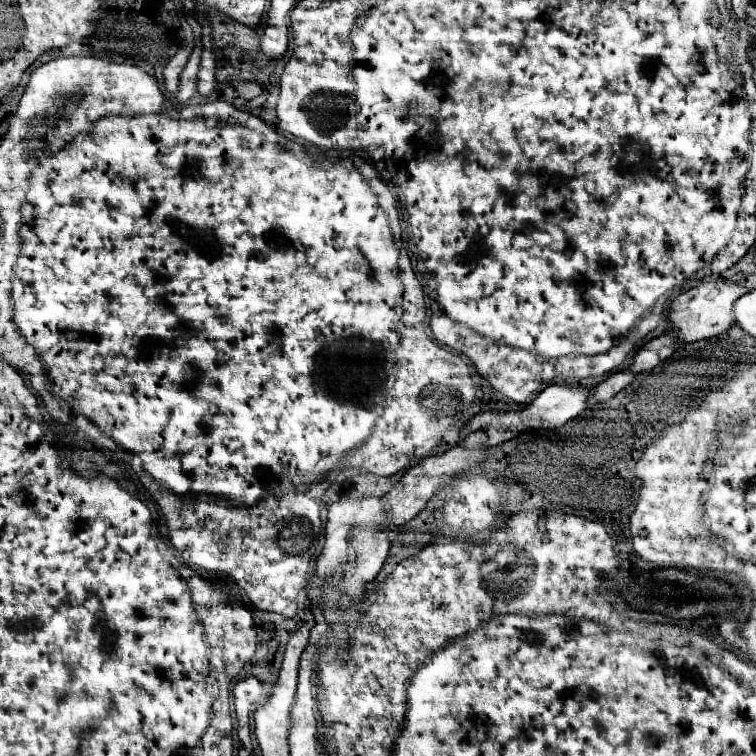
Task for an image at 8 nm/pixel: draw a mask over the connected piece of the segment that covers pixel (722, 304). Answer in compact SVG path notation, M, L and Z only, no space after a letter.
M701 282L699 286L683 292L677 296L671 304L671 320L673 328L679 330L679 340L681 342L697 342L705 338L713 338L723 334L725 330L731 328L735 322L733 318L733 304L739 300L743 294L747 294L749 288L743 284L727 284L727 282Z

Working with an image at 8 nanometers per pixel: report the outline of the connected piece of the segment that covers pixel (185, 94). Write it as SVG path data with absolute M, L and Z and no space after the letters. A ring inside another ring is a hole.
M195 48L193 54L189 56L181 76L179 76L179 88L175 92L177 102L187 102L197 94L195 92L195 80L197 80L195 74L197 74L197 68L199 68L199 56L201 56L201 52L199 52L199 48Z

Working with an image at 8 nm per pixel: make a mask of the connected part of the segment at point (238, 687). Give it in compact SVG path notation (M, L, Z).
M243 678L233 688L235 714L237 714L237 736L241 744L245 736L251 736L251 718L257 706L263 702L263 690L257 678Z

